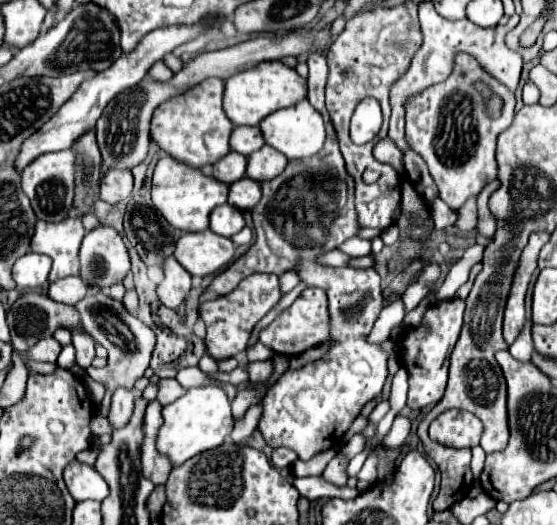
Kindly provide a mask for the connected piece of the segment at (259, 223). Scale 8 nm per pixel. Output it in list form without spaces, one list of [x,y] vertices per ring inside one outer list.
[[[312,53],[308,57],[308,69],[308,101],[324,117],[326,145],[310,159],[290,161],[282,175],[262,183],[264,195],[254,209],[254,245],[226,271],[216,275],[208,287],[218,295],[226,295],[252,273],[282,275],[284,271],[296,267],[304,283],[326,289],[330,349],[318,361],[302,369],[288,369],[272,385],[264,397],[264,413],[258,423],[258,431],[262,433],[266,445],[288,447],[304,461],[334,447],[350,423],[360,415],[360,409],[382,391],[388,377],[388,353],[382,349],[382,343],[368,343],[368,333],[384,307],[380,275],[374,269],[332,269],[314,263],[320,253],[336,249],[342,241],[354,237],[360,227],[354,211],[354,181],[346,173],[344,159],[338,149],[338,137],[324,105],[324,87],[328,79],[326,57]]]

